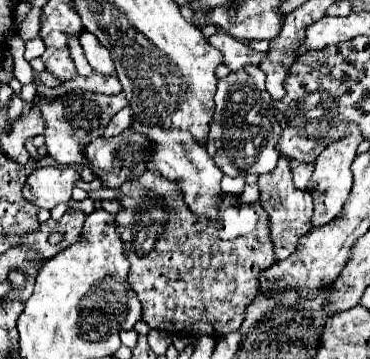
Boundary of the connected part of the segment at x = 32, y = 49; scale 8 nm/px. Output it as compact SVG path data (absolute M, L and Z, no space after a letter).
M40 37L28 40L25 43L24 57L27 61L39 57L43 54L45 46Z

